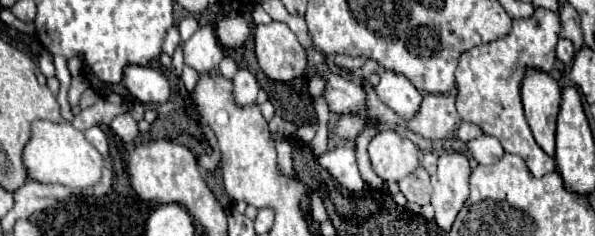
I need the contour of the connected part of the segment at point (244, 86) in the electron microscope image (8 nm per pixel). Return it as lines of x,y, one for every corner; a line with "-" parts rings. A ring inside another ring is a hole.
238,69
238,73
232,79
234,83
234,97
238,105
250,105
256,103
256,93
258,93
258,83
254,75
248,69

